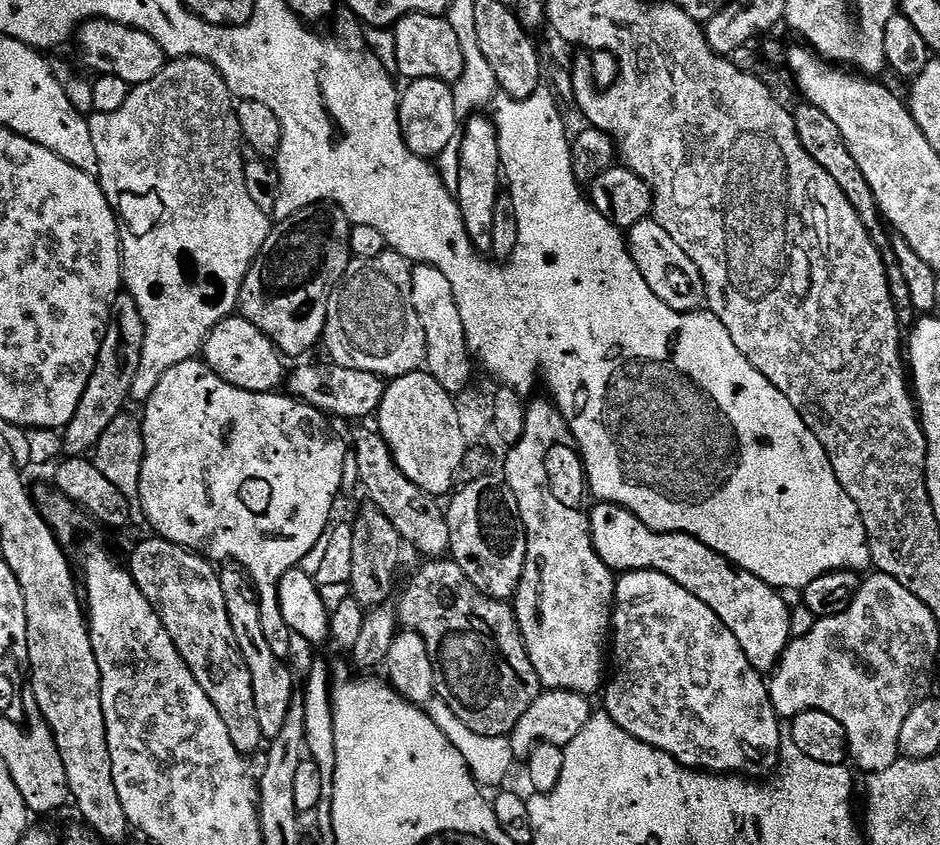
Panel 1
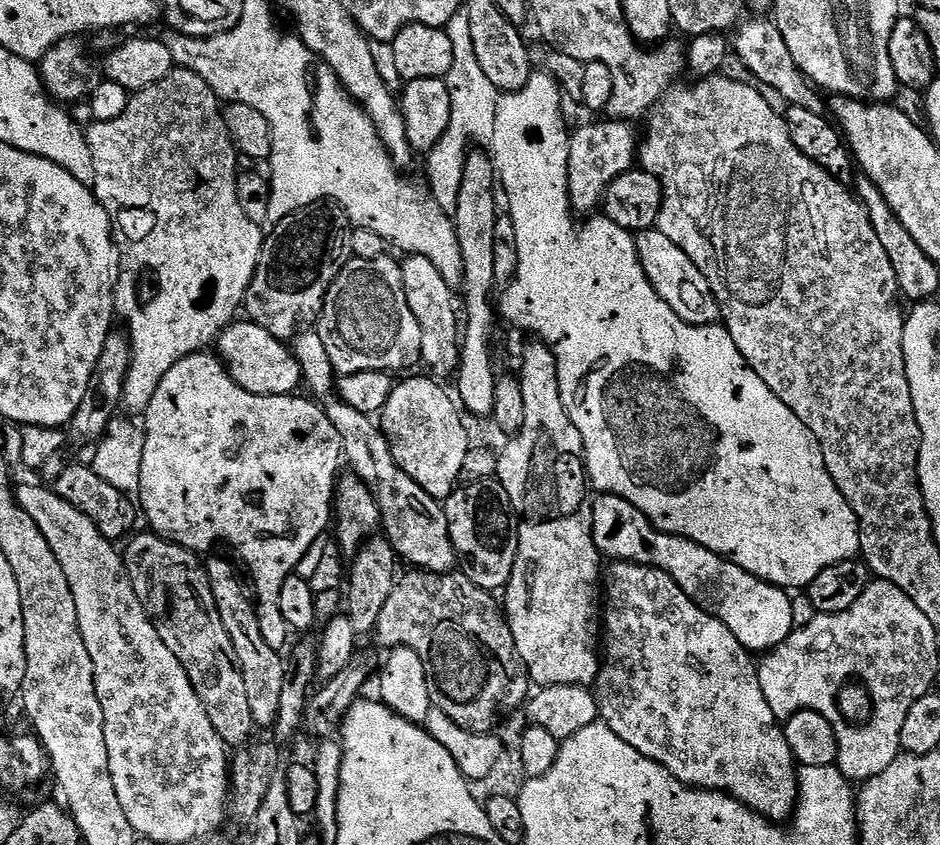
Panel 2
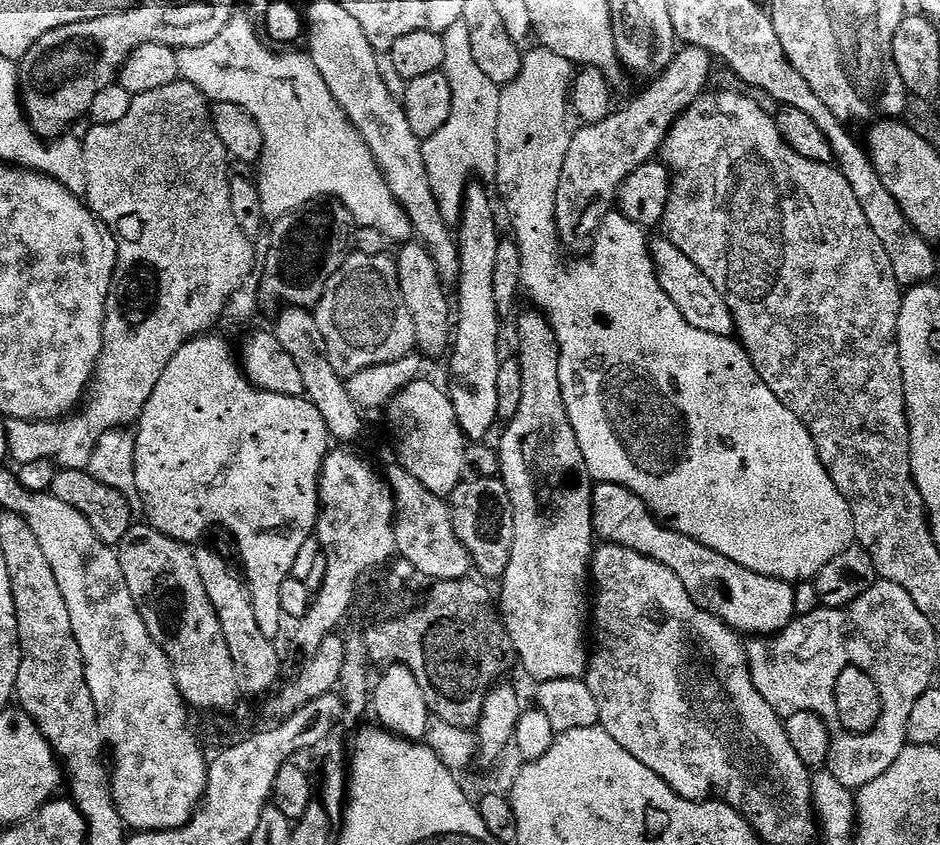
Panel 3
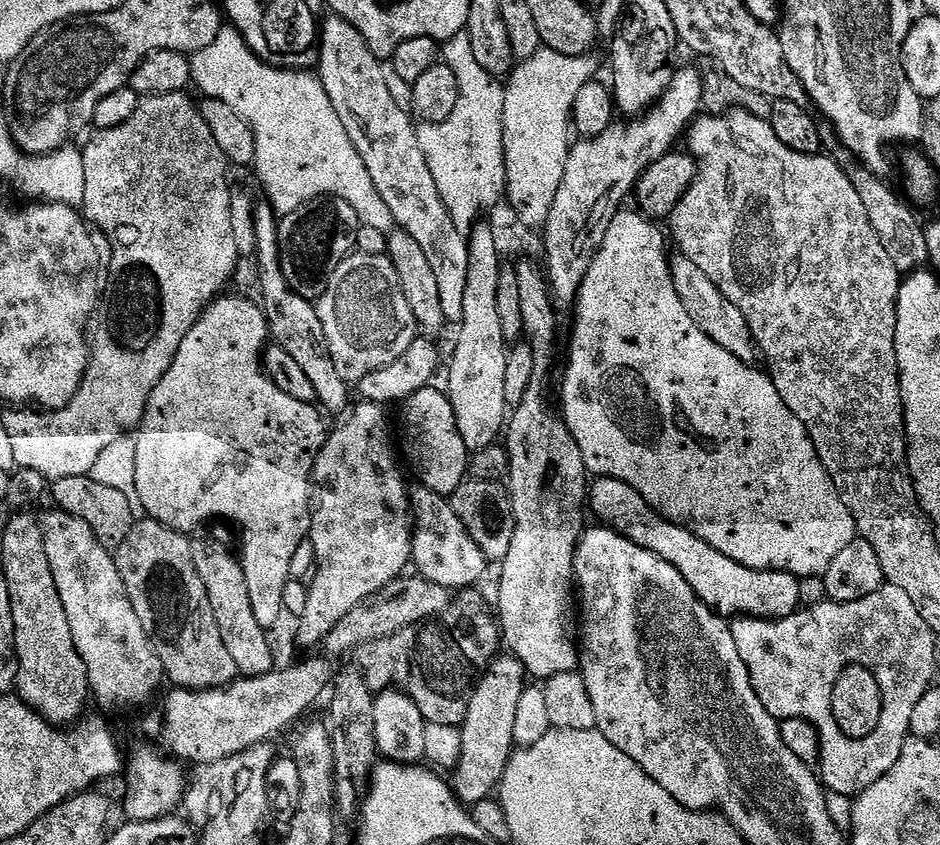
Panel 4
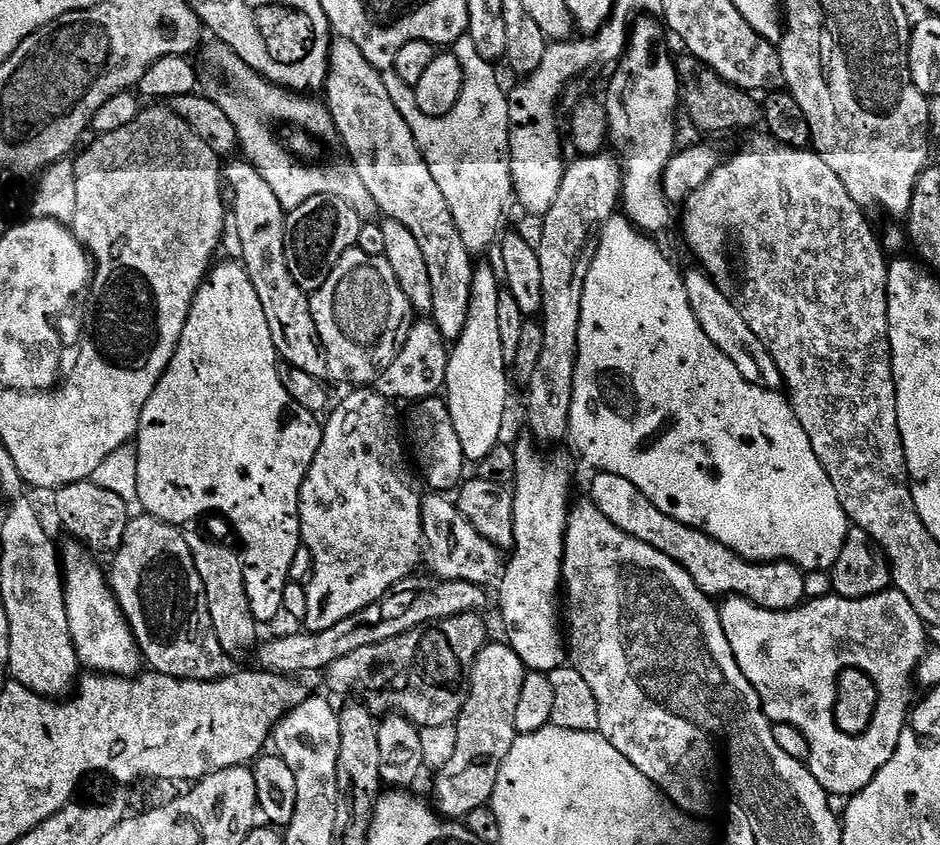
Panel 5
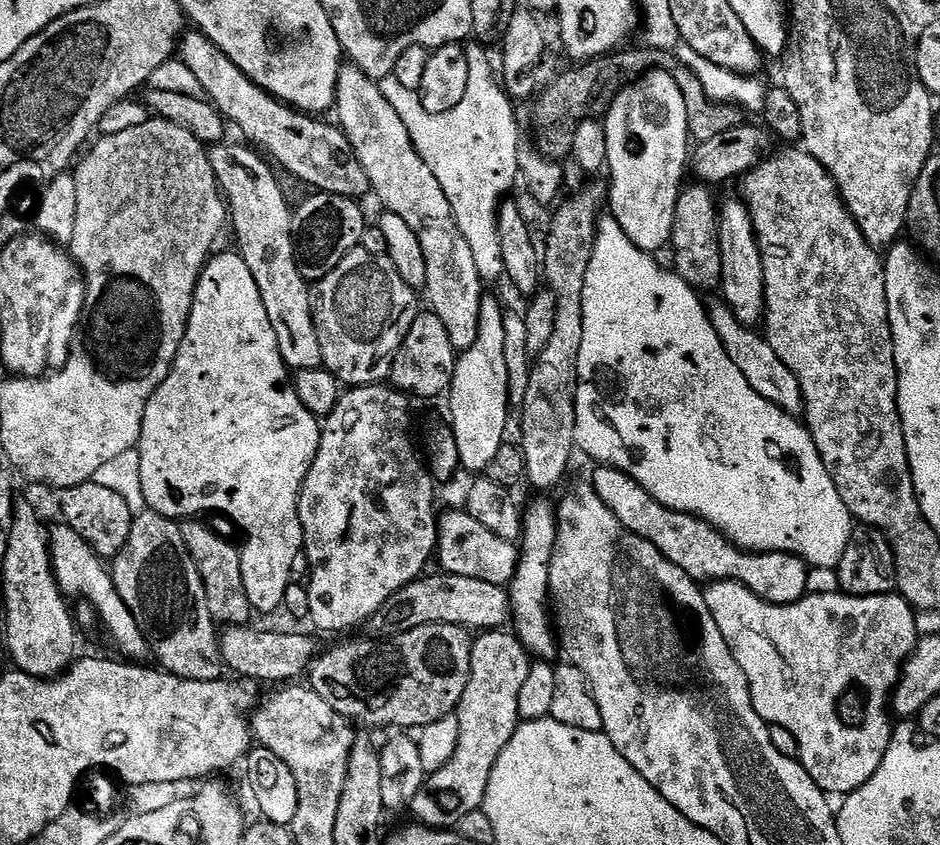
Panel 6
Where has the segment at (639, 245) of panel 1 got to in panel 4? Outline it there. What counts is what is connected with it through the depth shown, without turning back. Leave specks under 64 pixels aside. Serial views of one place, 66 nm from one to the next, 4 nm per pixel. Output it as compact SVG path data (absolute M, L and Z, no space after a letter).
M676 254L671 257L670 263L674 290L678 290L678 298L682 298L682 306L686 306L690 318L694 318L696 325L710 338L714 338L718 346L730 350L734 358L738 358L744 364L755 365L758 360L756 339L752 336L742 310L738 310L738 306L726 299L718 290L718 286L714 286L714 282L706 278L706 274L702 274L702 270L694 266L694 262L690 262L690 258Z

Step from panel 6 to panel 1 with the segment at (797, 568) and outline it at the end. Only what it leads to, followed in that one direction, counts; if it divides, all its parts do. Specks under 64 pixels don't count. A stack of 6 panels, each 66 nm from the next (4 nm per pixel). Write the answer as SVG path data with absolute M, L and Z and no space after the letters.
M603 502L591 509L592 541L598 558L613 573L623 574L650 570L674 578L678 586L690 590L694 598L706 602L718 618L738 638L738 646L750 658L750 666L757 668L761 674L768 674L780 661L780 656L788 648L791 634L792 608L783 600L781 593L772 588L762 578L754 578L746 570L731 564L722 554L710 550L698 538L687 536L684 532L655 532L650 530L630 510L617 504Z

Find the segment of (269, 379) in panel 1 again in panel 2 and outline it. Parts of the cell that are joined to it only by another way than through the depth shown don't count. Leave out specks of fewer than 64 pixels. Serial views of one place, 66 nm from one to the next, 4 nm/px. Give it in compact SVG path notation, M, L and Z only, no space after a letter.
M240 318L229 324L218 337L218 355L238 386L250 390L250 394L290 396L301 387L300 366L293 349L253 320Z

